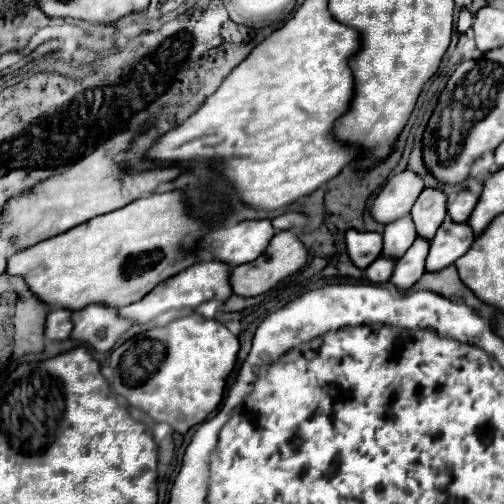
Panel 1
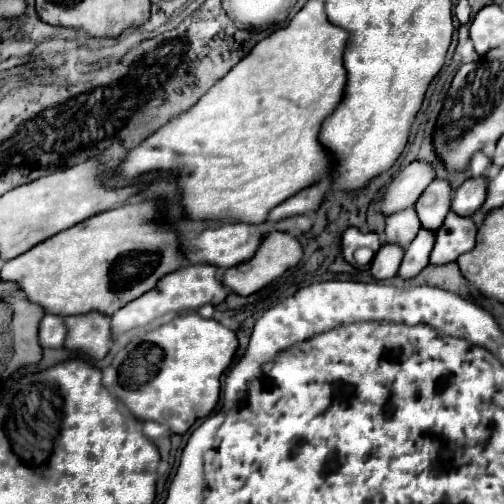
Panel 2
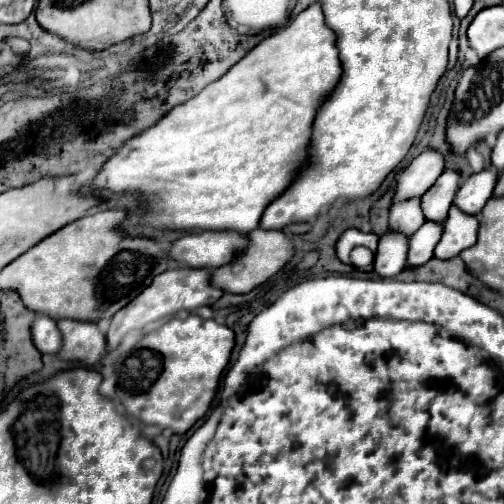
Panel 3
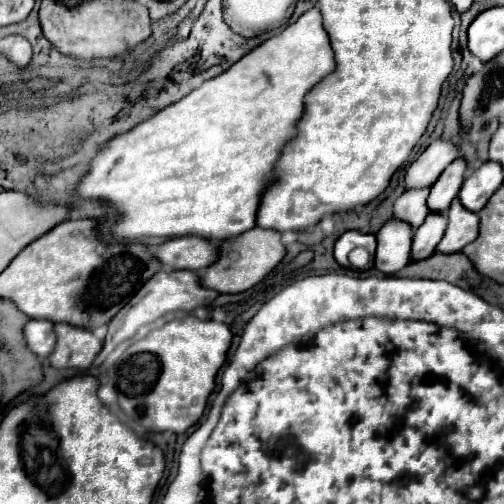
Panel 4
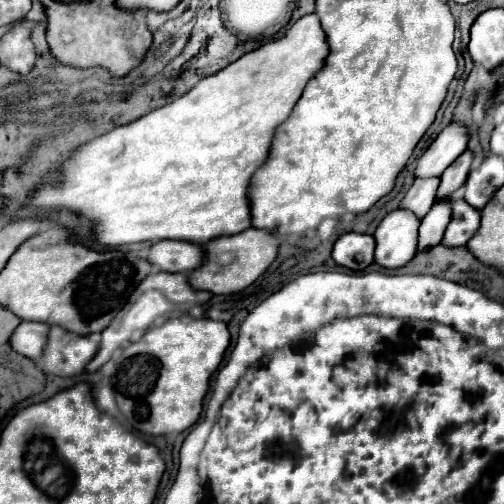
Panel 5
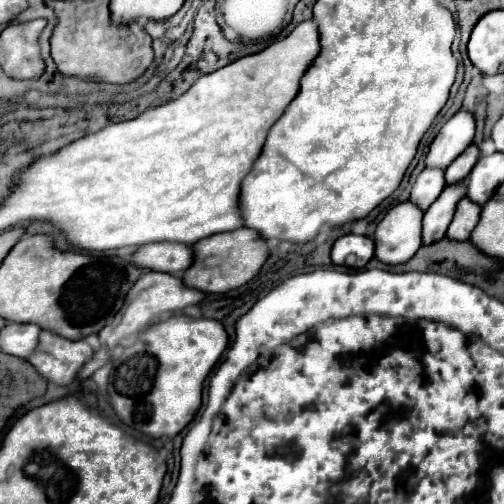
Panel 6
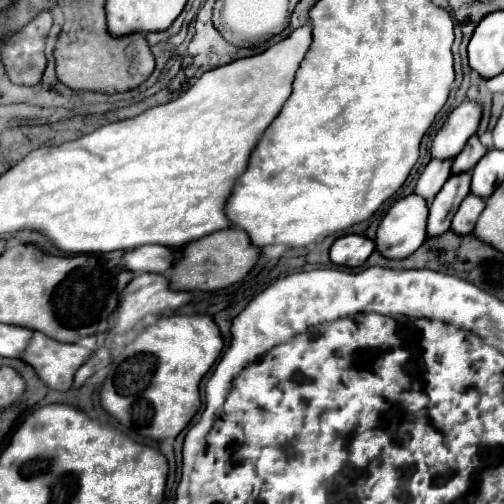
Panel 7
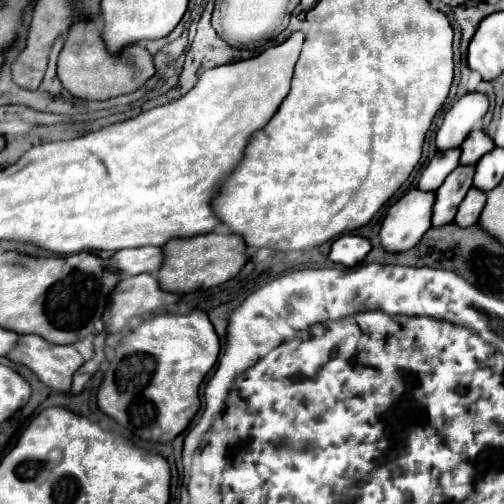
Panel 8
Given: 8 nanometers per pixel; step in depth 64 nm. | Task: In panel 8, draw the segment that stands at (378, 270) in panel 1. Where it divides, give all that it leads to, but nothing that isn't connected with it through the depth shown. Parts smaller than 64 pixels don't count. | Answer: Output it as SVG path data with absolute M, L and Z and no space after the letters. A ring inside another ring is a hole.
M412 188L394 206L390 206L380 230L380 244L384 250L402 252L418 244L432 224L434 200L434 192L420 192L420 188Z

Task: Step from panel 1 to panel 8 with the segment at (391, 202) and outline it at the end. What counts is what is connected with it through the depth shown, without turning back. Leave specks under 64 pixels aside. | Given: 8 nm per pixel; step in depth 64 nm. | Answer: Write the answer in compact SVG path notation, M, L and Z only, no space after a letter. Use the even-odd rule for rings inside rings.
M466 92L446 110L444 122L436 132L438 150L456 148L482 122L488 112L488 96L482 92Z

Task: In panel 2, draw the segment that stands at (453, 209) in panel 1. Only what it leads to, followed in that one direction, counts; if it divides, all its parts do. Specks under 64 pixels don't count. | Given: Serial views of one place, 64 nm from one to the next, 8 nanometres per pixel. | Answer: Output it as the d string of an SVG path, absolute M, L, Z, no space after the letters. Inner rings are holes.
M478 176L478 178L468 178L454 194L452 208L460 216L472 216L474 212L480 210L480 204L486 200L486 188L488 188L488 178Z

